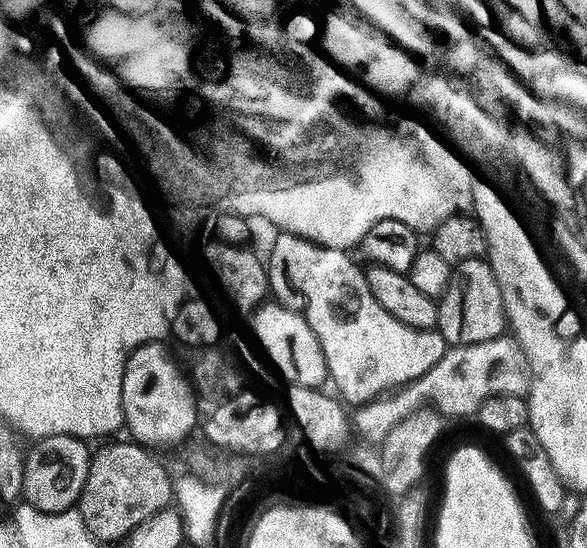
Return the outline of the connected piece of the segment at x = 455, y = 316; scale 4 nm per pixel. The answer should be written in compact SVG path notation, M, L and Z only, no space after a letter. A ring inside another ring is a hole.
M485 254L466 262L457 264L456 277L454 278L454 290L446 298L448 305L447 335L452 337L453 345L461 349L477 348L478 346L490 346L499 344L505 339L508 328L508 299L502 286L502 278L498 274L498 266L491 255Z

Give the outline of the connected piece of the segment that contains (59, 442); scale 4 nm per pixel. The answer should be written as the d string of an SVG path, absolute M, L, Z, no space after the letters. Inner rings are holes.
M52 436L46 442L35 445L31 452L32 457L18 472L18 484L20 480L20 492L25 502L36 511L33 513L37 517L67 517L76 507L82 486L86 486L94 455L93 445L77 436Z

